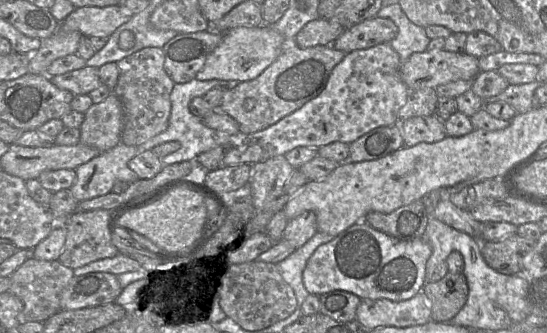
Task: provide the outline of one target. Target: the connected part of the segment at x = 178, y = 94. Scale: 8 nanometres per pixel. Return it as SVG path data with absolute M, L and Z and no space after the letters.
M193 79L186 83L175 83L170 94L171 112L167 129L141 144L140 152L144 150L152 150L155 146L165 142L178 141L180 143L180 148L177 151L161 158L163 168L164 166L173 163L195 160L195 158L203 152L209 151L220 145L233 143L235 141L234 136L206 126L201 118L193 115L190 112L189 104L193 98L202 97L205 93L213 88L226 87L226 89L228 89L236 86L239 83L240 81L225 81L217 79L207 81Z

